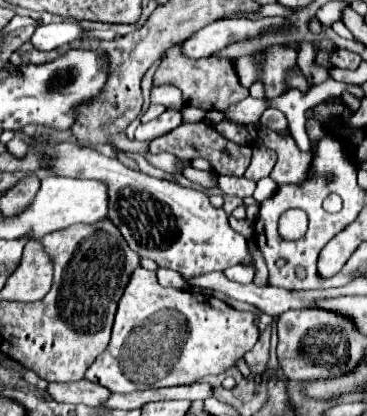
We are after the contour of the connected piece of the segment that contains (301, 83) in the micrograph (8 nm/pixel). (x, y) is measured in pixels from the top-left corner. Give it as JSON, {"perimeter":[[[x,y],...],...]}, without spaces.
{"perimeter":[[[297,65],[294,66],[287,74],[287,88],[285,88],[285,92],[291,90],[291,88],[299,88],[301,91],[306,91],[308,87],[306,76]]]}

